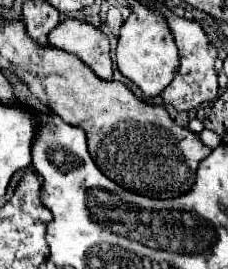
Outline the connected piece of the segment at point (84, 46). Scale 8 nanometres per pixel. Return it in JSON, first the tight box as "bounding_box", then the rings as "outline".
{"bounding_box":[47,19,113,79],"outline":[[[65,19],[49,33],[47,39],[53,47],[69,51],[77,55],[83,63],[91,65],[95,75],[99,75],[101,79],[113,77],[109,39],[99,27],[79,19]]]}

